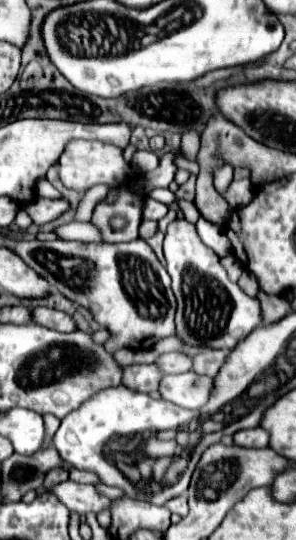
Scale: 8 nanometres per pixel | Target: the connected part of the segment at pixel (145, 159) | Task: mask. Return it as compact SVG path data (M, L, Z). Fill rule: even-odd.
M136 151L132 163L134 163L138 169L142 169L142 171L146 171L146 169L156 169L156 165L158 165L158 155L156 155L154 151Z

